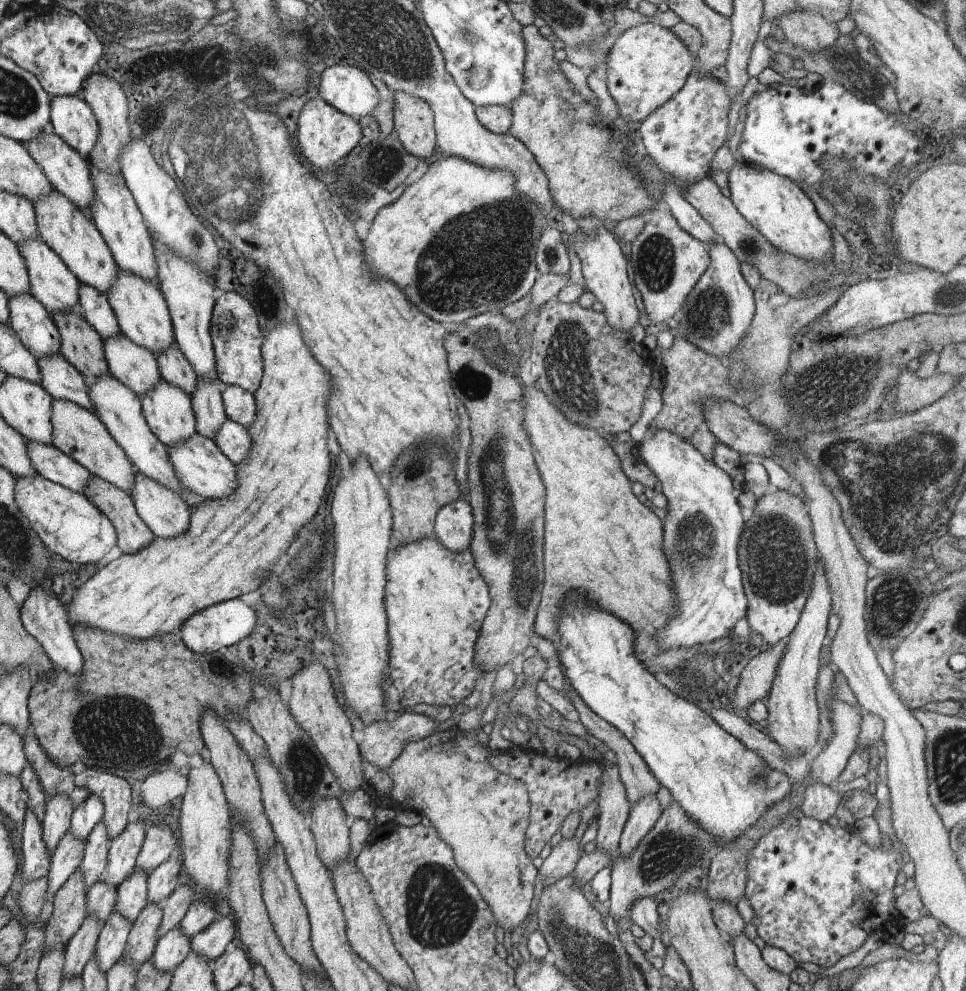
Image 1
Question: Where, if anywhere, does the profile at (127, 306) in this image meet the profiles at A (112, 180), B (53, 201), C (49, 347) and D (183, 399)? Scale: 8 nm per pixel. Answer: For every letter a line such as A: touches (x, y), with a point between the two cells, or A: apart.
A: touches (139, 275)
B: touches (113, 282)
C: apart
D: apart

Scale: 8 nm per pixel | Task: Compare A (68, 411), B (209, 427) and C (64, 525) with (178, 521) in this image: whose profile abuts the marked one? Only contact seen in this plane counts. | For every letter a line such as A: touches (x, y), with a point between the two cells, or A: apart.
A: touches (133, 480)
B: apart
C: apart

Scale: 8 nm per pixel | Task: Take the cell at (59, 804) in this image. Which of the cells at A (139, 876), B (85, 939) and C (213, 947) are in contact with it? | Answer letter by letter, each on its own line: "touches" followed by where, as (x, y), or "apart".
A: apart
B: apart
C: apart

